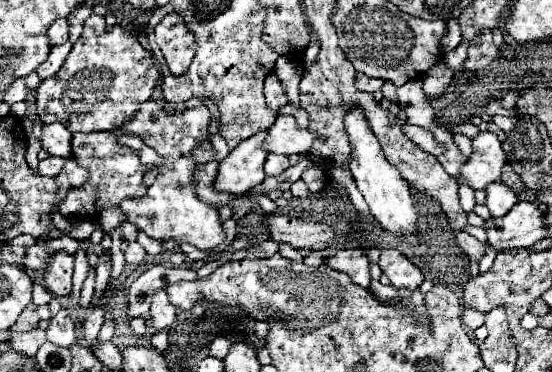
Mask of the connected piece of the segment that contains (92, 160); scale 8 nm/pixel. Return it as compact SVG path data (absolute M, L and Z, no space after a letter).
M93 131L93 133L79 133L79 135L73 133L73 151L77 163L89 169L89 179L87 183L83 183L83 187L71 191L71 195L67 195L67 199L63 201L61 213L65 217L75 219L75 215L77 217L83 215L79 219L95 219L95 215L101 213L101 209L107 205L119 205L121 199L125 197L145 195L147 187L143 185L143 173L147 169L141 165L139 155L133 149L123 147L117 141L115 131Z

